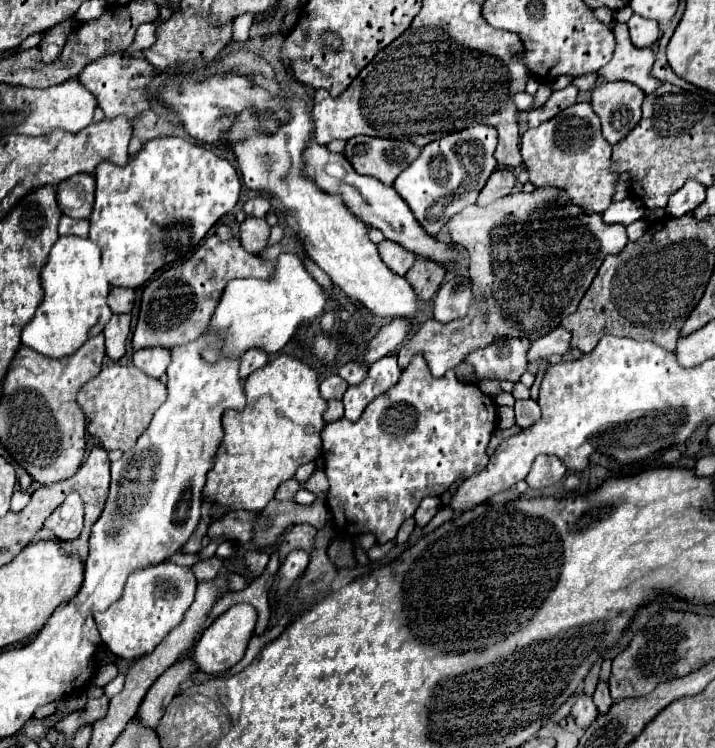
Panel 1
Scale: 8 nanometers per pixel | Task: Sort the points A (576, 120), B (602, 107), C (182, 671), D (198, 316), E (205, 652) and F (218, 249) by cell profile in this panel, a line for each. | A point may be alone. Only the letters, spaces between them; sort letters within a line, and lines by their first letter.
A
B
C
D F
E

